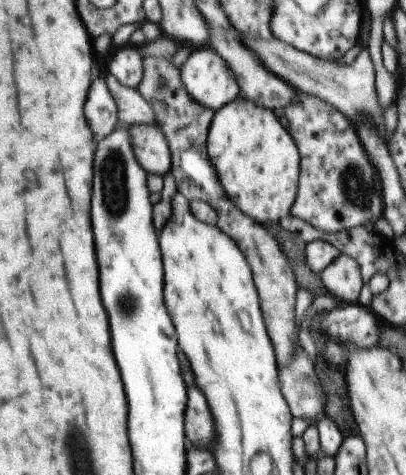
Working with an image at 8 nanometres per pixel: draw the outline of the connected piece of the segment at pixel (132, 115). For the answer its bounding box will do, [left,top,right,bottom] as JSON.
[105,75,156,127]

